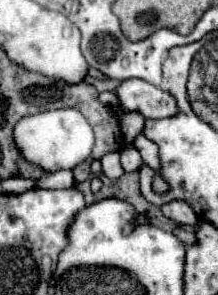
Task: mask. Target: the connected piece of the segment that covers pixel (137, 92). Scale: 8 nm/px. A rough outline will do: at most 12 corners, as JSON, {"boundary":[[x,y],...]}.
{"boundary":[[141,79],[121,81],[123,111],[145,119],[177,113],[167,91]]}

